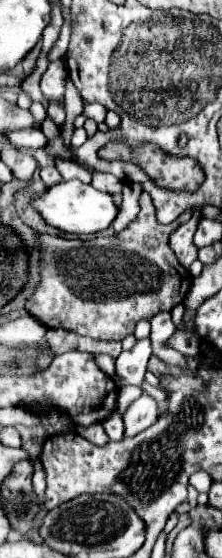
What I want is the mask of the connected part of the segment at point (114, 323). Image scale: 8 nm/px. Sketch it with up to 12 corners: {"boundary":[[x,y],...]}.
{"boundary":[[147,193],[111,237],[43,235],[29,315],[123,341],[191,275]]}

